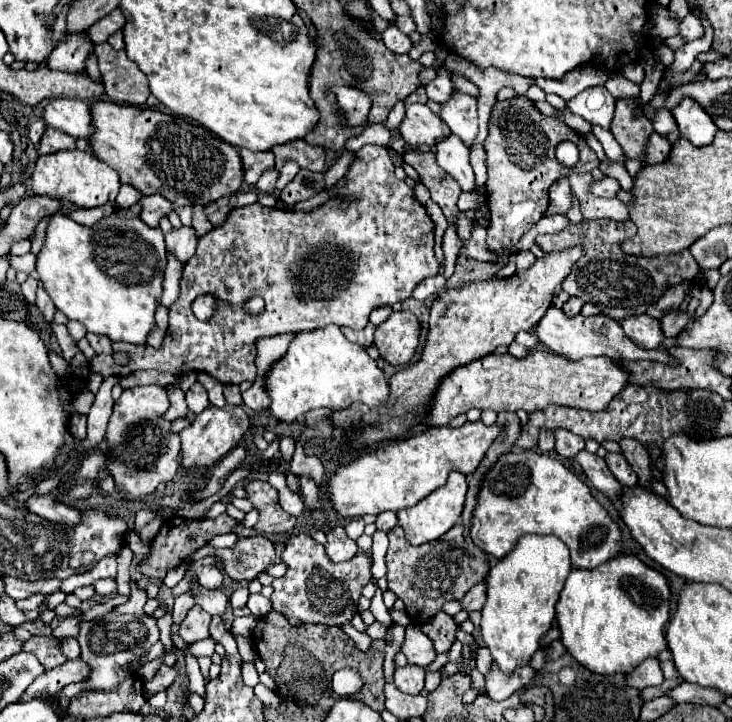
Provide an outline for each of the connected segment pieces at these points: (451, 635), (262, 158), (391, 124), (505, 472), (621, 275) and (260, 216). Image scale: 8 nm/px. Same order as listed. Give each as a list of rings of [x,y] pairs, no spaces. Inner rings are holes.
[[[438,612],[430,622],[422,624],[422,630],[426,636],[432,638],[436,652],[442,654],[442,652],[448,652],[452,648],[452,644],[456,642],[458,624],[456,624],[454,616],[446,614],[446,612]]]
[[[240,150],[242,164],[244,164],[244,182],[254,186],[258,178],[274,168],[274,154],[272,152],[250,152],[250,150]]]
[[[404,102],[394,106],[394,110],[390,112],[390,116],[388,116],[388,120],[384,122],[384,126],[386,126],[386,128],[390,128],[390,130],[396,130],[396,128],[398,128],[398,124],[400,124],[402,120],[404,120]]]
[[[534,450],[510,452],[500,456],[500,460],[486,472],[482,490],[478,496],[478,506],[474,510],[470,536],[478,548],[496,560],[504,558],[514,550],[524,534],[554,534],[570,548],[572,568],[594,568],[608,558],[622,554],[622,530],[606,512],[606,508],[592,496],[590,488],[560,460],[540,454]]]
[[[584,220],[582,224],[570,224],[558,234],[538,236],[536,244],[544,252],[560,252],[580,246],[584,250],[584,256],[572,266],[572,272],[562,282],[562,290],[570,296],[582,298],[584,302],[598,304],[600,312],[612,316],[614,320],[624,320],[632,314],[646,314],[648,308],[654,306],[672,284],[688,278],[694,280],[694,276],[698,274],[698,264],[690,250],[658,258],[642,258],[622,252],[622,240],[628,240],[634,234],[636,226],[630,220]]]
[[[366,144],[356,152],[356,160],[346,174],[346,186],[338,190],[332,202],[326,202],[310,214],[264,208],[258,202],[234,208],[222,226],[212,228],[198,240],[196,254],[186,262],[180,282],[180,298],[170,306],[170,326],[162,348],[156,350],[146,344],[136,346],[114,342],[112,350],[126,352],[130,356],[128,364],[119,366],[112,354],[100,354],[90,362],[90,368],[104,376],[128,376],[136,370],[148,368],[172,374],[202,370],[224,384],[240,384],[242,380],[252,382],[256,378],[254,342],[258,338],[282,332],[316,330],[328,324],[364,328],[374,308],[386,304],[392,306],[394,302],[410,298],[420,280],[438,274],[438,262],[434,256],[434,222],[424,206],[414,198],[412,188],[408,188],[406,182],[396,180],[394,168],[388,148]],[[204,292],[218,296],[220,310],[210,320],[200,322],[192,314],[190,304]],[[252,296],[262,296],[266,300],[266,310],[260,316],[248,316],[242,310],[242,304]]]

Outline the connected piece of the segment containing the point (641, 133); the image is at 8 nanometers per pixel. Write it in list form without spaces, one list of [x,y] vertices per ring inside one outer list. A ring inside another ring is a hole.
[[[634,98],[616,100],[612,134],[628,158],[646,164],[646,144],[654,128],[646,116],[634,116],[634,102]]]

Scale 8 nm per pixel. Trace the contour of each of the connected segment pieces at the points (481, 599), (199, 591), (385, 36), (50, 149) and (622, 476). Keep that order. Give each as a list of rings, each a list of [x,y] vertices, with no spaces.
[[[478,582],[474,588],[470,588],[462,598],[462,604],[464,604],[464,610],[468,612],[480,610],[486,604],[486,582]]]
[[[192,584],[196,592],[196,604],[200,604],[212,616],[224,616],[228,608],[228,596],[222,590],[206,590],[200,584]]]
[[[390,26],[386,32],[382,32],[382,40],[396,54],[406,54],[414,46],[412,40],[404,32],[400,32],[396,26]]]
[[[46,126],[46,132],[40,140],[40,146],[38,146],[38,152],[40,154],[54,154],[58,150],[72,150],[74,148],[74,138],[52,128],[52,126]]]
[[[608,454],[608,456],[606,456],[606,462],[608,462],[610,472],[612,472],[624,486],[636,486],[636,484],[638,484],[638,478],[636,478],[634,470],[630,468],[628,460],[626,460],[622,454]]]

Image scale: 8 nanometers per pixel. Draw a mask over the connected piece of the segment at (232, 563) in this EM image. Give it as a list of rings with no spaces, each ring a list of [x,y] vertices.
[[[256,534],[250,538],[240,538],[234,548],[228,550],[214,550],[210,546],[204,546],[192,554],[190,560],[200,560],[208,554],[216,554],[224,562],[224,570],[230,578],[242,582],[242,580],[254,580],[260,572],[264,572],[268,566],[274,564],[274,544],[272,540]]]

